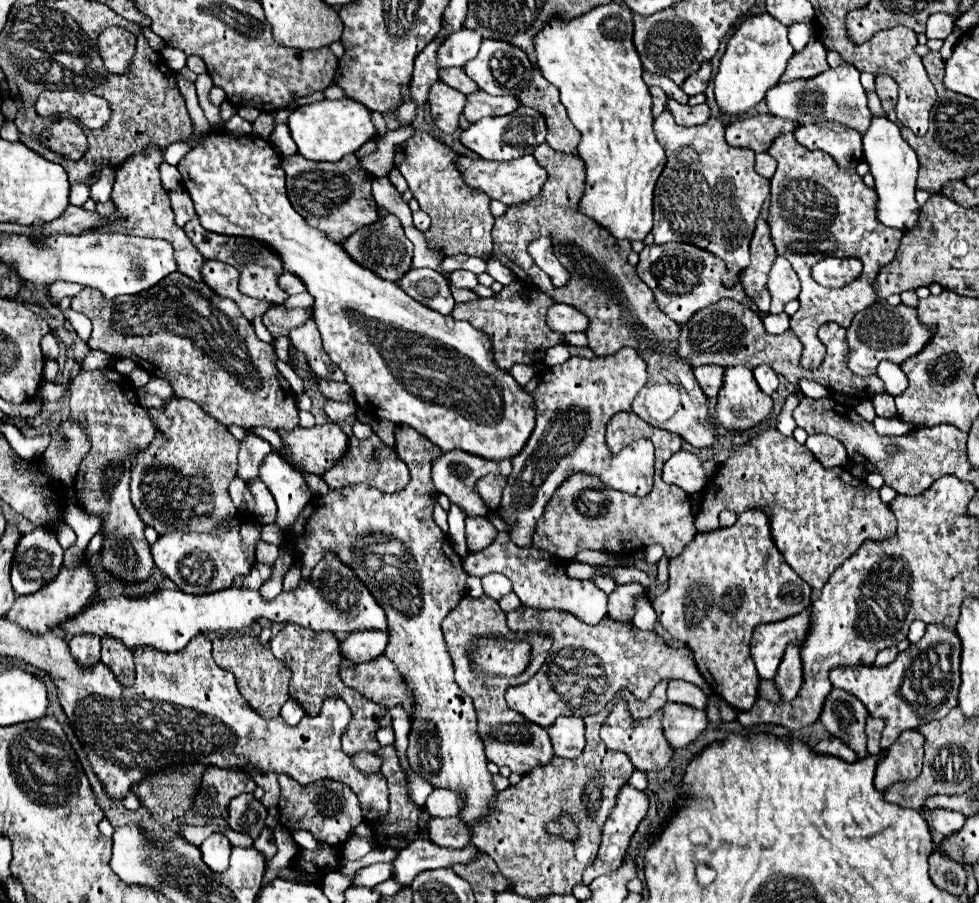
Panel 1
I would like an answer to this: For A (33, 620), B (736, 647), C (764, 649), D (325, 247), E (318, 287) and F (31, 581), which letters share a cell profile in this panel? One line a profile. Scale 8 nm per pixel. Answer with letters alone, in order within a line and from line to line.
A
B
C
D E
F

